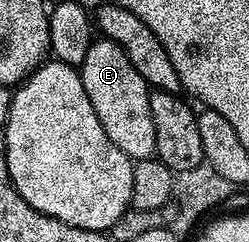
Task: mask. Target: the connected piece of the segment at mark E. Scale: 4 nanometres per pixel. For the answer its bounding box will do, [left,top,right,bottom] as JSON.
[79,37,157,160]

